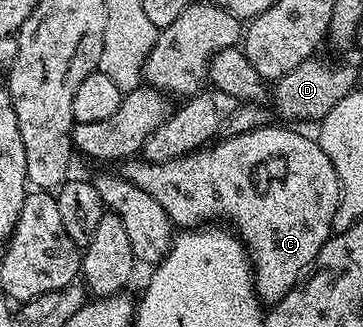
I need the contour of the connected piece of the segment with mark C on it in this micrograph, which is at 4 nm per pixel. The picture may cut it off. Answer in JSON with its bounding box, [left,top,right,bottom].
[121,125,339,305]

